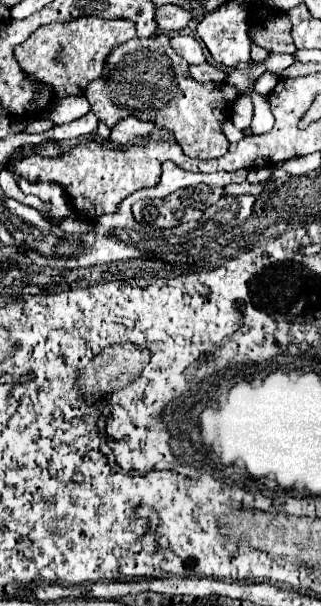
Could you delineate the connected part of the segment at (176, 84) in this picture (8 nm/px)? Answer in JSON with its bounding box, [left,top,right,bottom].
[85,35,239,159]

